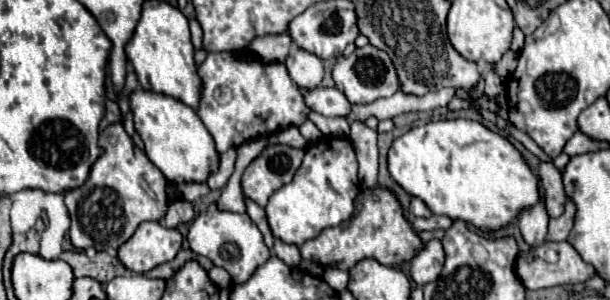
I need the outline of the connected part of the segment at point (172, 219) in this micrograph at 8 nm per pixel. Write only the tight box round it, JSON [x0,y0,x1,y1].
[162,199,196,229]

